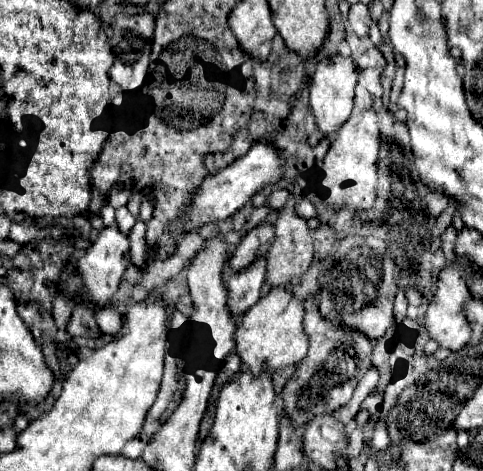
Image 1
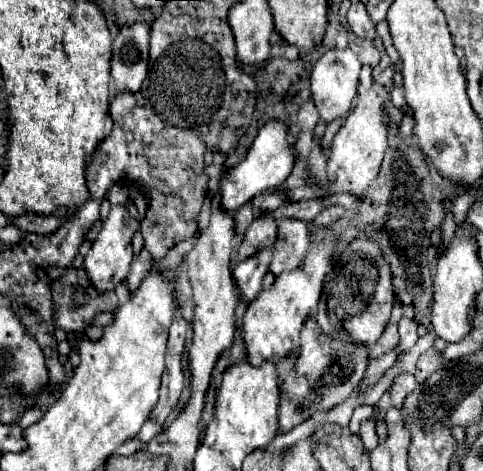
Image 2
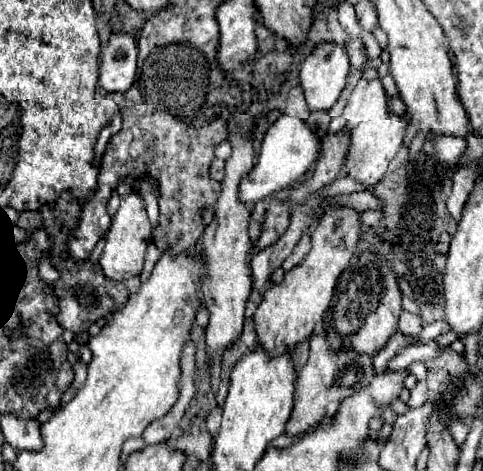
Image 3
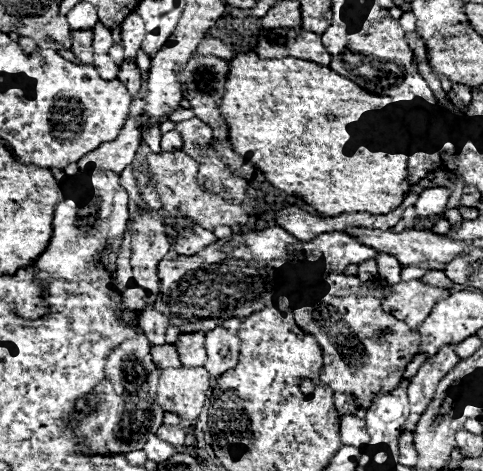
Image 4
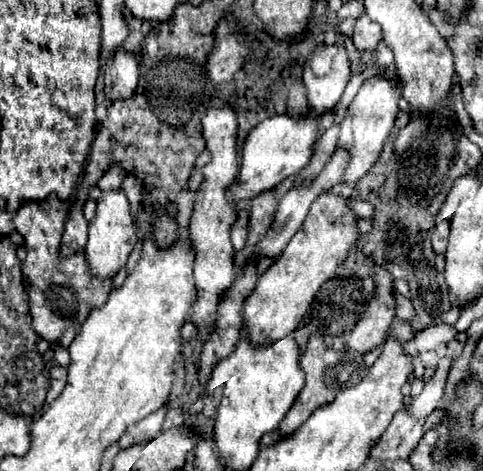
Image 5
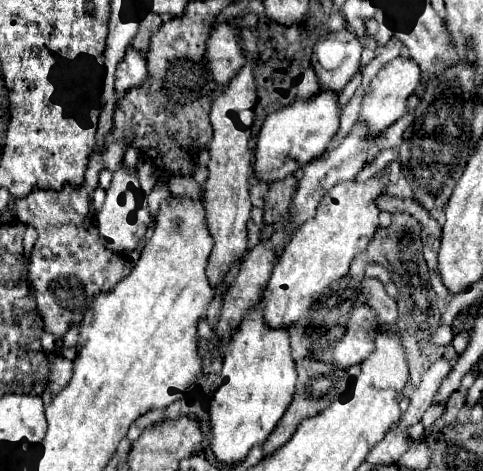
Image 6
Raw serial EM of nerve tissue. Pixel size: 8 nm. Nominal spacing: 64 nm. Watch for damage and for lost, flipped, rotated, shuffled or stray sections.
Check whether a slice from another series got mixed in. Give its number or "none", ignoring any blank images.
4

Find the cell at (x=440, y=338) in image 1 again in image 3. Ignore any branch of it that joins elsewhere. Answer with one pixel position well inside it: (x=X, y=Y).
(x=470, y=277)

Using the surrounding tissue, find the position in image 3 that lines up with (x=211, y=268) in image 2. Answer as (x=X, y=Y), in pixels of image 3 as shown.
(x=222, y=269)

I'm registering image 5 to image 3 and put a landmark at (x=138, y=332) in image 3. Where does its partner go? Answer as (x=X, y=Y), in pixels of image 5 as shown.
(x=117, y=339)

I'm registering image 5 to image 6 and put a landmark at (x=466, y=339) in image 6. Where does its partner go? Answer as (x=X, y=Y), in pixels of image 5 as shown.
(x=476, y=331)

